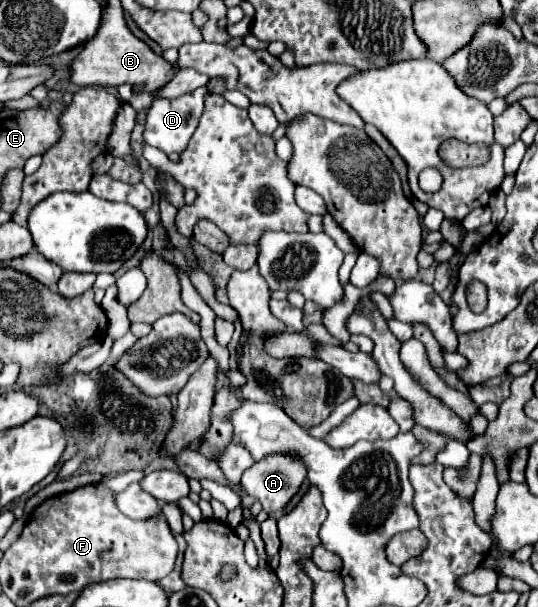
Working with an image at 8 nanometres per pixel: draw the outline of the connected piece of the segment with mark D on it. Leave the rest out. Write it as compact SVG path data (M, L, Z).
M202 86L202 88L196 88L194 92L190 94L184 94L180 98L154 98L150 108L148 108L148 114L146 114L146 124L144 124L144 142L150 144L150 146L156 146L160 148L162 152L166 154L172 154L172 152L182 152L188 144L188 140L192 138L196 126L198 126L198 120L202 116L202 110L204 110L204 96L208 94L208 88Z

